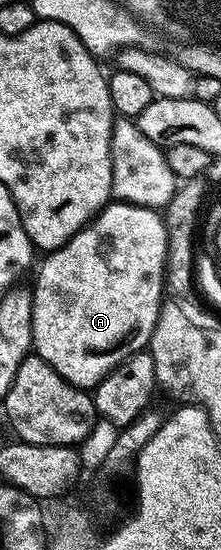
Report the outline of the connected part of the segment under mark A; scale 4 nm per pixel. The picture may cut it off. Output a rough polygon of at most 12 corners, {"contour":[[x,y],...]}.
{"contour":[[111,201],[45,256],[32,344],[83,389],[149,344],[166,224]]}

